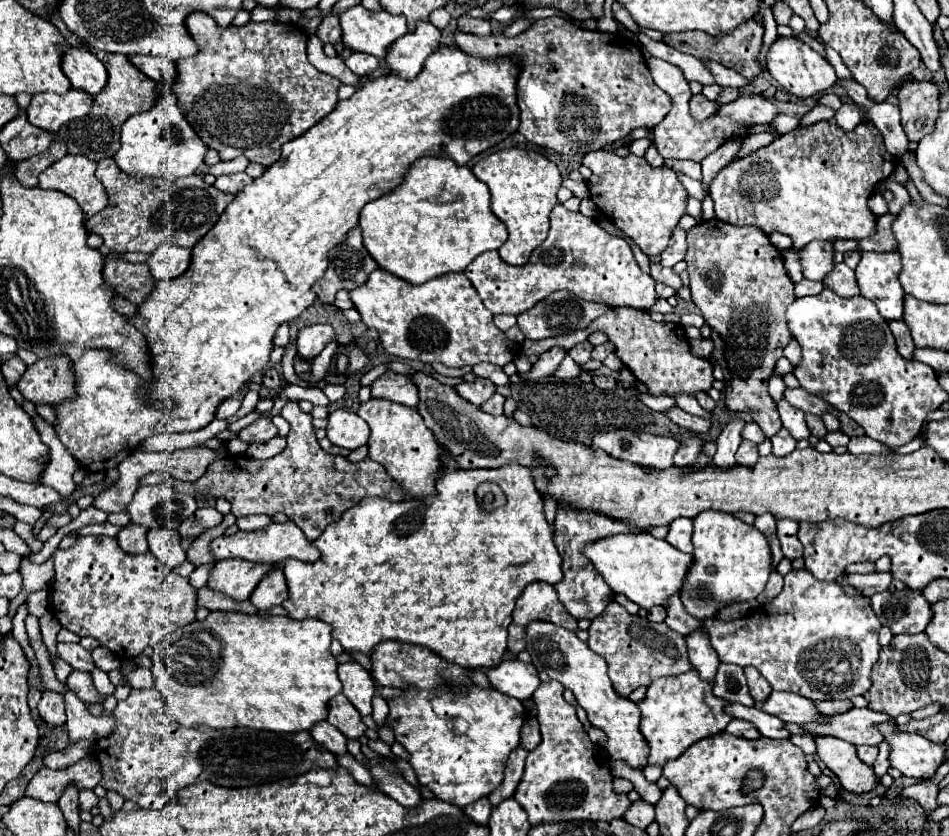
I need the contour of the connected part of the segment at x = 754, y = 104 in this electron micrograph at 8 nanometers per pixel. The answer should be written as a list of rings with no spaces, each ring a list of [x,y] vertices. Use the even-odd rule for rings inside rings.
[[[742,95],[734,103],[722,105],[718,113],[722,117],[732,117],[736,121],[748,121],[748,123],[760,123],[760,125],[772,123],[776,115],[780,115],[776,105],[772,105],[762,95]]]

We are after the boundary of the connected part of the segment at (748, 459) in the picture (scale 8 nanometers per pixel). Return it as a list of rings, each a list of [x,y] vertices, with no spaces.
[[[742,441],[738,451],[736,451],[736,461],[738,461],[738,465],[752,467],[758,461],[758,449],[756,449],[756,445],[752,445],[752,441]]]

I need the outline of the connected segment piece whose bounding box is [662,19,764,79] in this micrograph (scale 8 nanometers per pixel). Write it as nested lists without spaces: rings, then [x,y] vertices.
[[[746,21],[742,23],[740,27],[736,27],[732,33],[728,35],[720,35],[720,37],[710,37],[706,33],[700,33],[700,31],[686,31],[686,33],[668,33],[662,37],[662,41],[670,47],[674,47],[676,51],[680,53],[688,53],[688,55],[694,55],[698,57],[700,61],[716,61],[724,67],[730,67],[734,71],[738,71],[740,75],[744,75],[746,79],[754,79],[760,75],[760,65],[756,61],[758,53],[760,53],[760,47],[762,47],[762,35],[764,35],[764,29],[754,21]]]

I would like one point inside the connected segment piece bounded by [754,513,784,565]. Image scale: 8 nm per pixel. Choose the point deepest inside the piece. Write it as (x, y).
(766, 523)

